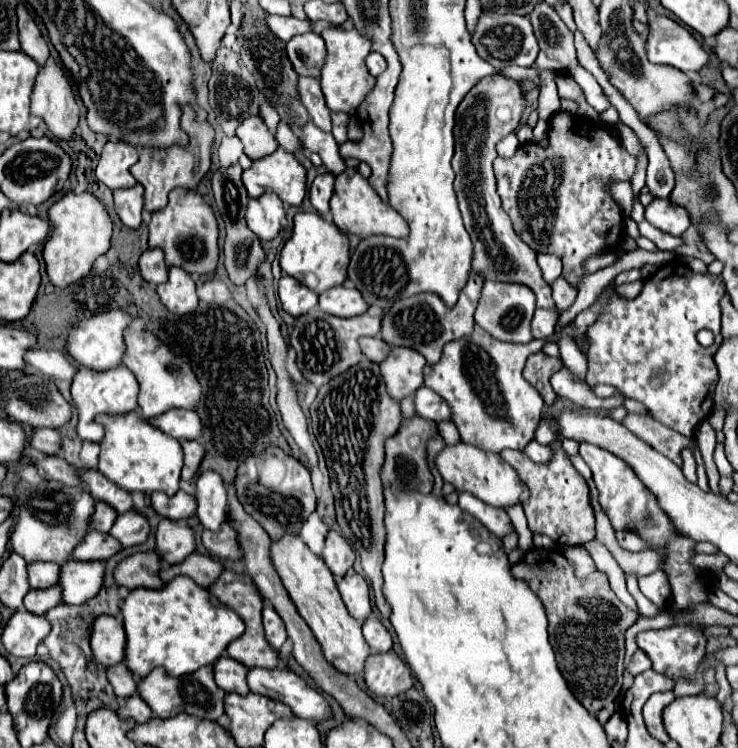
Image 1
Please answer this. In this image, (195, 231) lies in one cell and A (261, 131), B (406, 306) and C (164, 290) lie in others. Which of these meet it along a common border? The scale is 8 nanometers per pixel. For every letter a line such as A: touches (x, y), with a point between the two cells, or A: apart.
A: apart
B: apart
C: touches (184, 270)

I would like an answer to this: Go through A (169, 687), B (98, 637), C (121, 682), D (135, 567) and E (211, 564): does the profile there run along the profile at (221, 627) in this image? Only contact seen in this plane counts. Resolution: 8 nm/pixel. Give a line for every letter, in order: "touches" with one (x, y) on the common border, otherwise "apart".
A: touches (173, 675)
B: touches (126, 639)
C: touches (131, 671)
D: touches (149, 587)
E: touches (191, 578)

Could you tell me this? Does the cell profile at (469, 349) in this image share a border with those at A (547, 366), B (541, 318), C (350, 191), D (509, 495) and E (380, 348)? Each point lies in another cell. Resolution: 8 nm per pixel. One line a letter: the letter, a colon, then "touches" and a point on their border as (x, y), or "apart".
A: touches (528, 381)
B: touches (540, 339)
C: apart
D: touches (479, 447)
E: apart

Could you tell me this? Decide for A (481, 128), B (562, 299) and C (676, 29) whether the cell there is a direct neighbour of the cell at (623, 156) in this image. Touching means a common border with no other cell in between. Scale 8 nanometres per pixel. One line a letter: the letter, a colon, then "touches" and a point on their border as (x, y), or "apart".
A: touches (506, 212)
B: touches (568, 281)
C: apart

